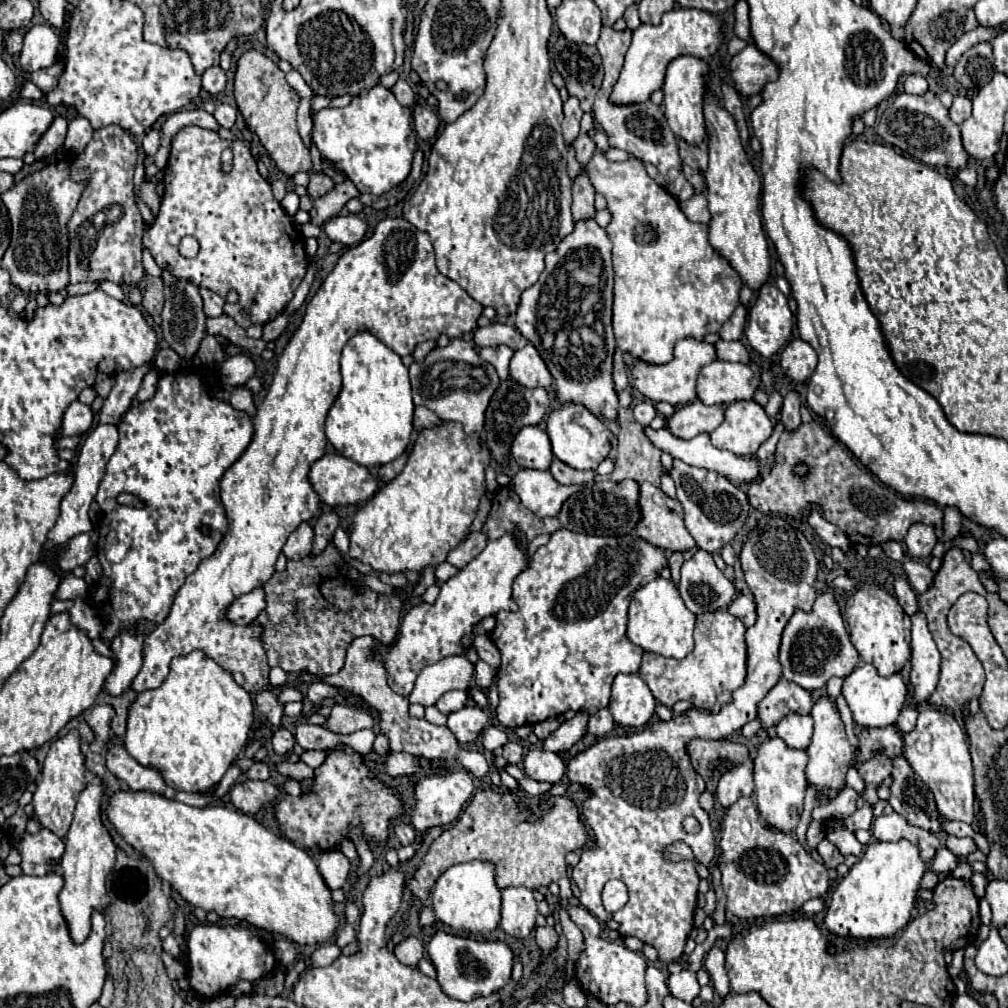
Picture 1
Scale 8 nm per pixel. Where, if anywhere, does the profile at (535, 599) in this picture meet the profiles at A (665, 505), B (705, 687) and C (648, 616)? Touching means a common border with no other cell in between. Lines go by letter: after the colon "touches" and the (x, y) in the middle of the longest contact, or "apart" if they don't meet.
A: touches (648, 542)
B: touches (640, 662)
C: touches (627, 614)

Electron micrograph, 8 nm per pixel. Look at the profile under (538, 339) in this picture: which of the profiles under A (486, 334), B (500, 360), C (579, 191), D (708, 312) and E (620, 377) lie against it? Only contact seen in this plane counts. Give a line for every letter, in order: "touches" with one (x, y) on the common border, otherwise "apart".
A: touches (519, 332)
B: apart
C: touches (584, 220)
D: touches (613, 286)
E: touches (612, 377)

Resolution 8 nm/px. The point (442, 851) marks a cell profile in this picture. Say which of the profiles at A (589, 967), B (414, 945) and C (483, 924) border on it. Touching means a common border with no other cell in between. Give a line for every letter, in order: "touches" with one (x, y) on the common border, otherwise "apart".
A: touches (579, 952)
B: apart
C: touches (468, 862)

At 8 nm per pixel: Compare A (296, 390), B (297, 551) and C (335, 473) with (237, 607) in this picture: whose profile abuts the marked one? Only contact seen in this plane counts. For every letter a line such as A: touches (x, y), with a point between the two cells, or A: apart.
A: touches (234, 600)
B: apart
C: apart

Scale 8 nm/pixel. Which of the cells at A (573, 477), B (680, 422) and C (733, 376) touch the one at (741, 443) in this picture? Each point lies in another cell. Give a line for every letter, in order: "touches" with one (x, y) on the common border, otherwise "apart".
A: apart
B: touches (721, 422)
C: touches (738, 400)

